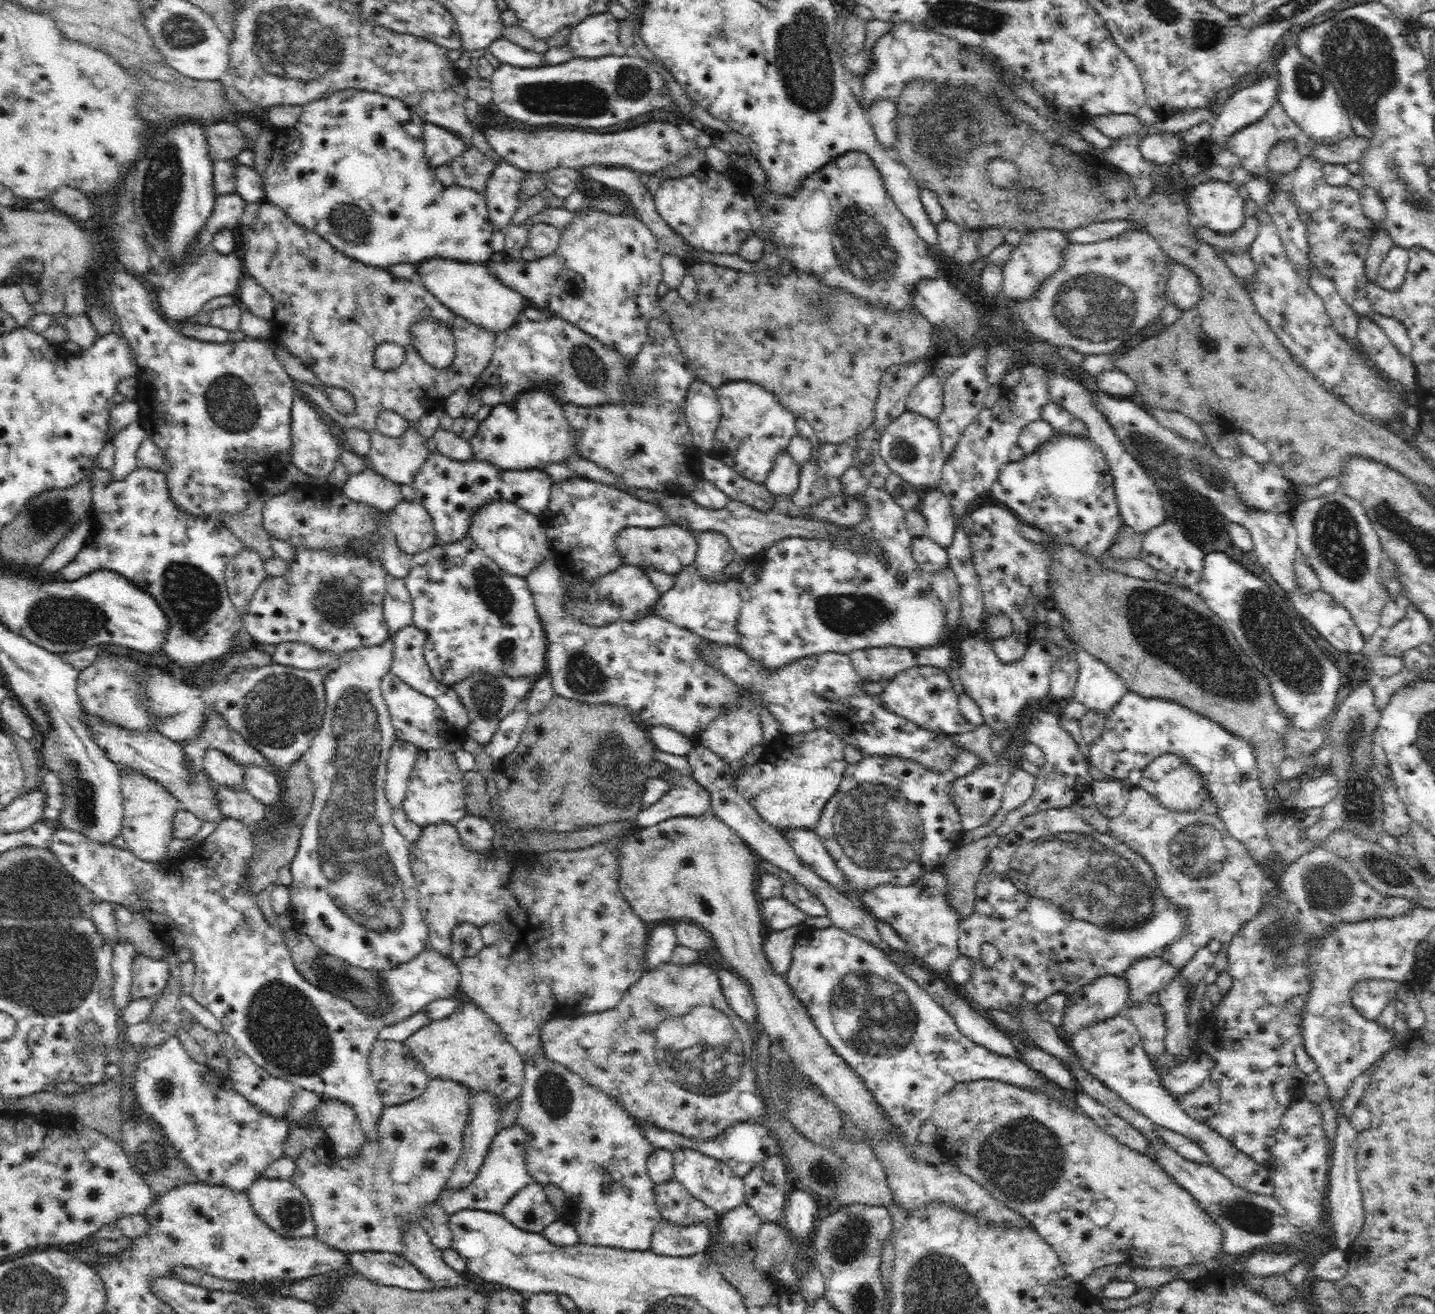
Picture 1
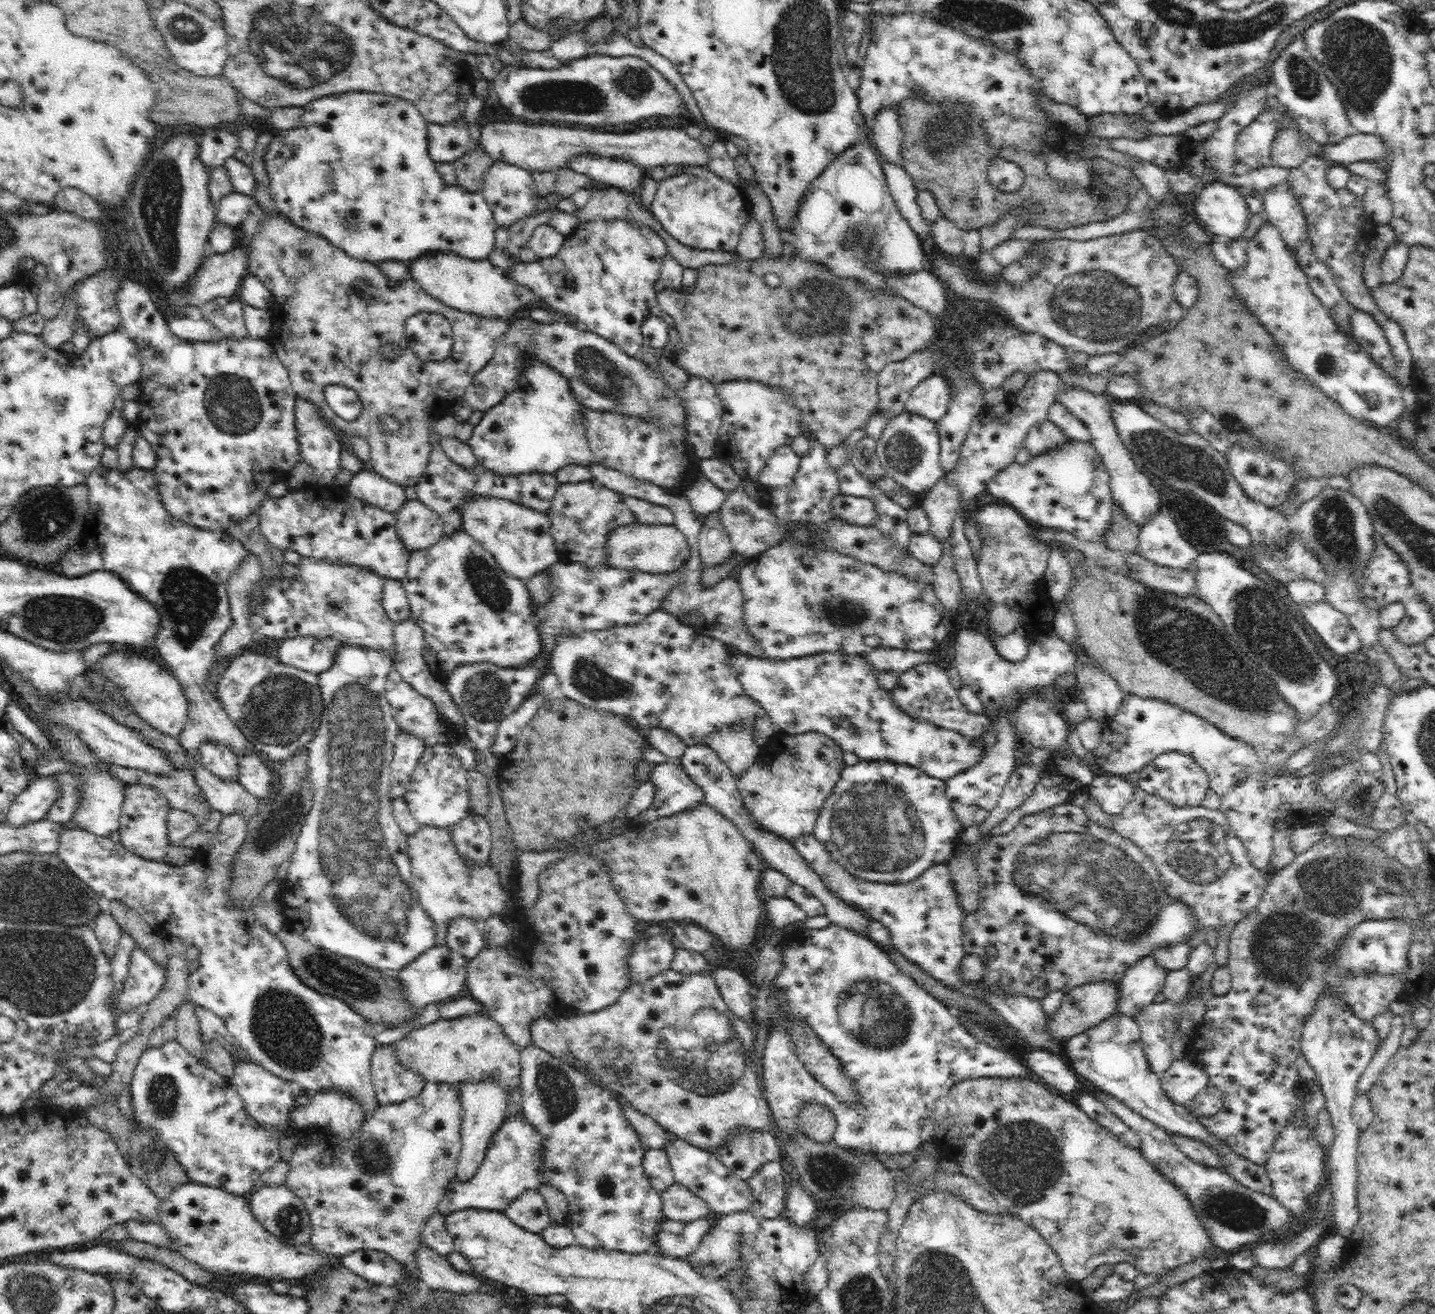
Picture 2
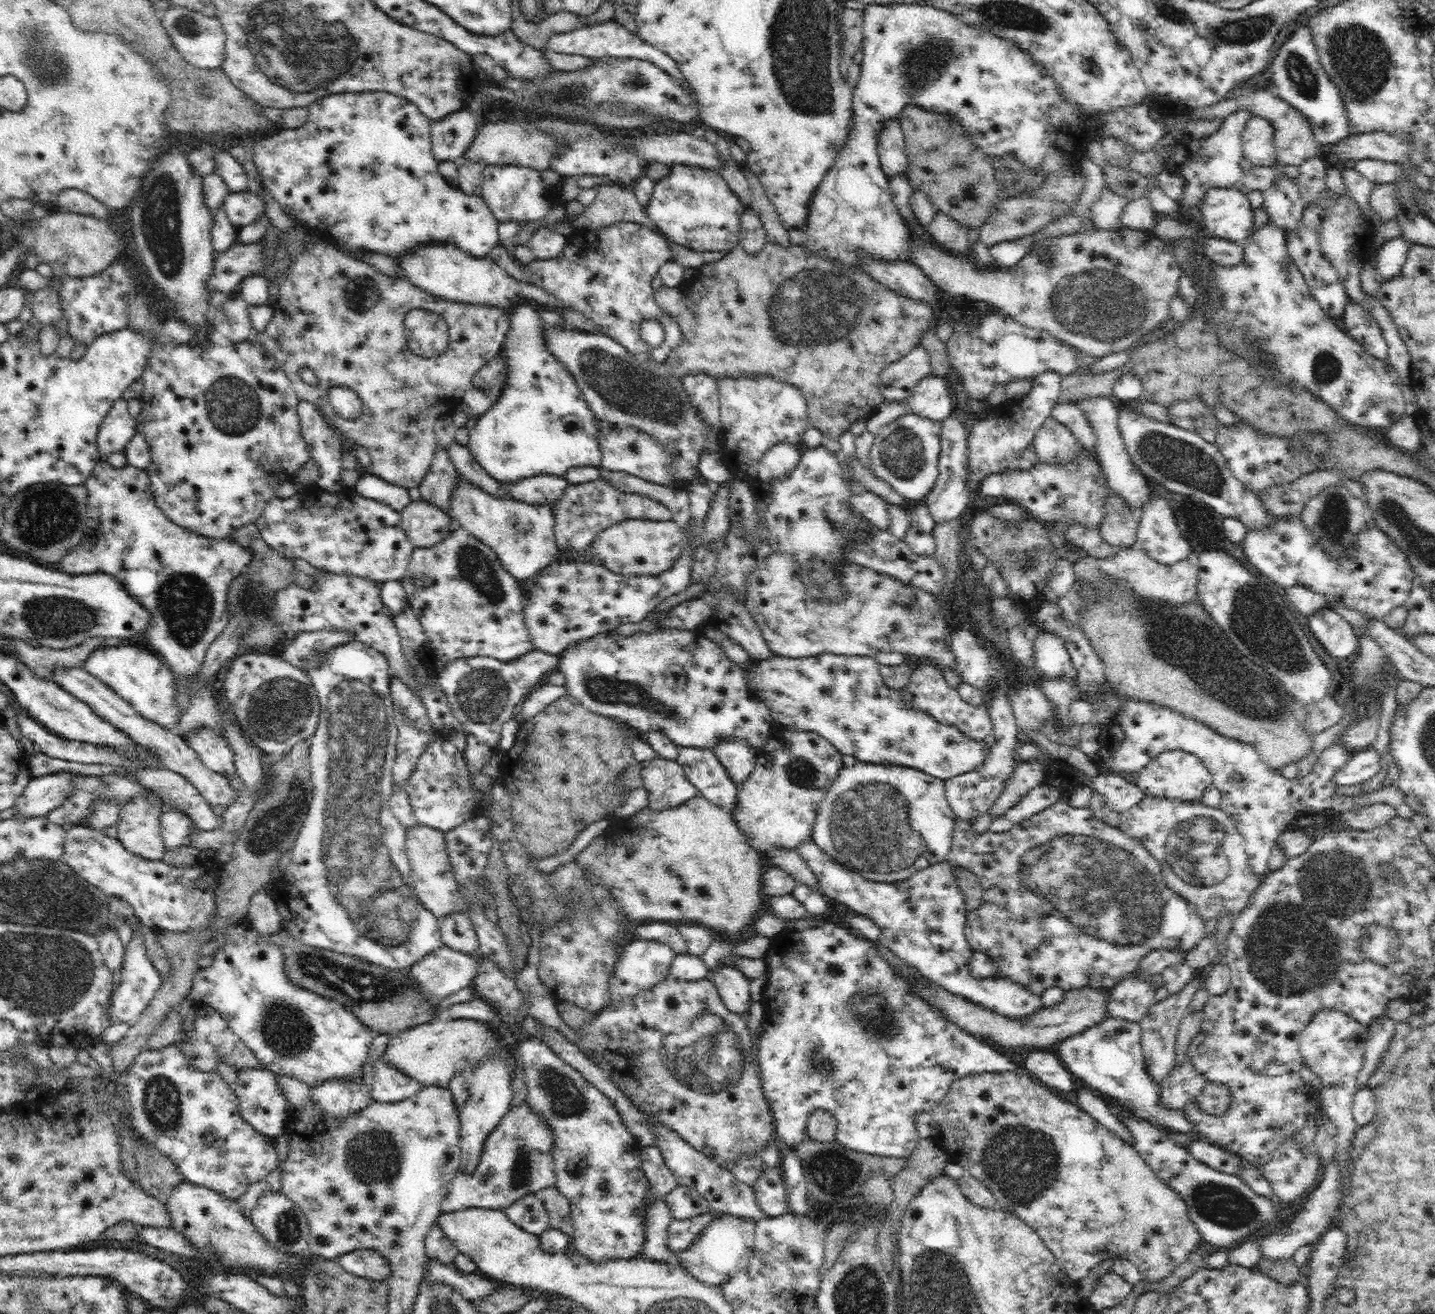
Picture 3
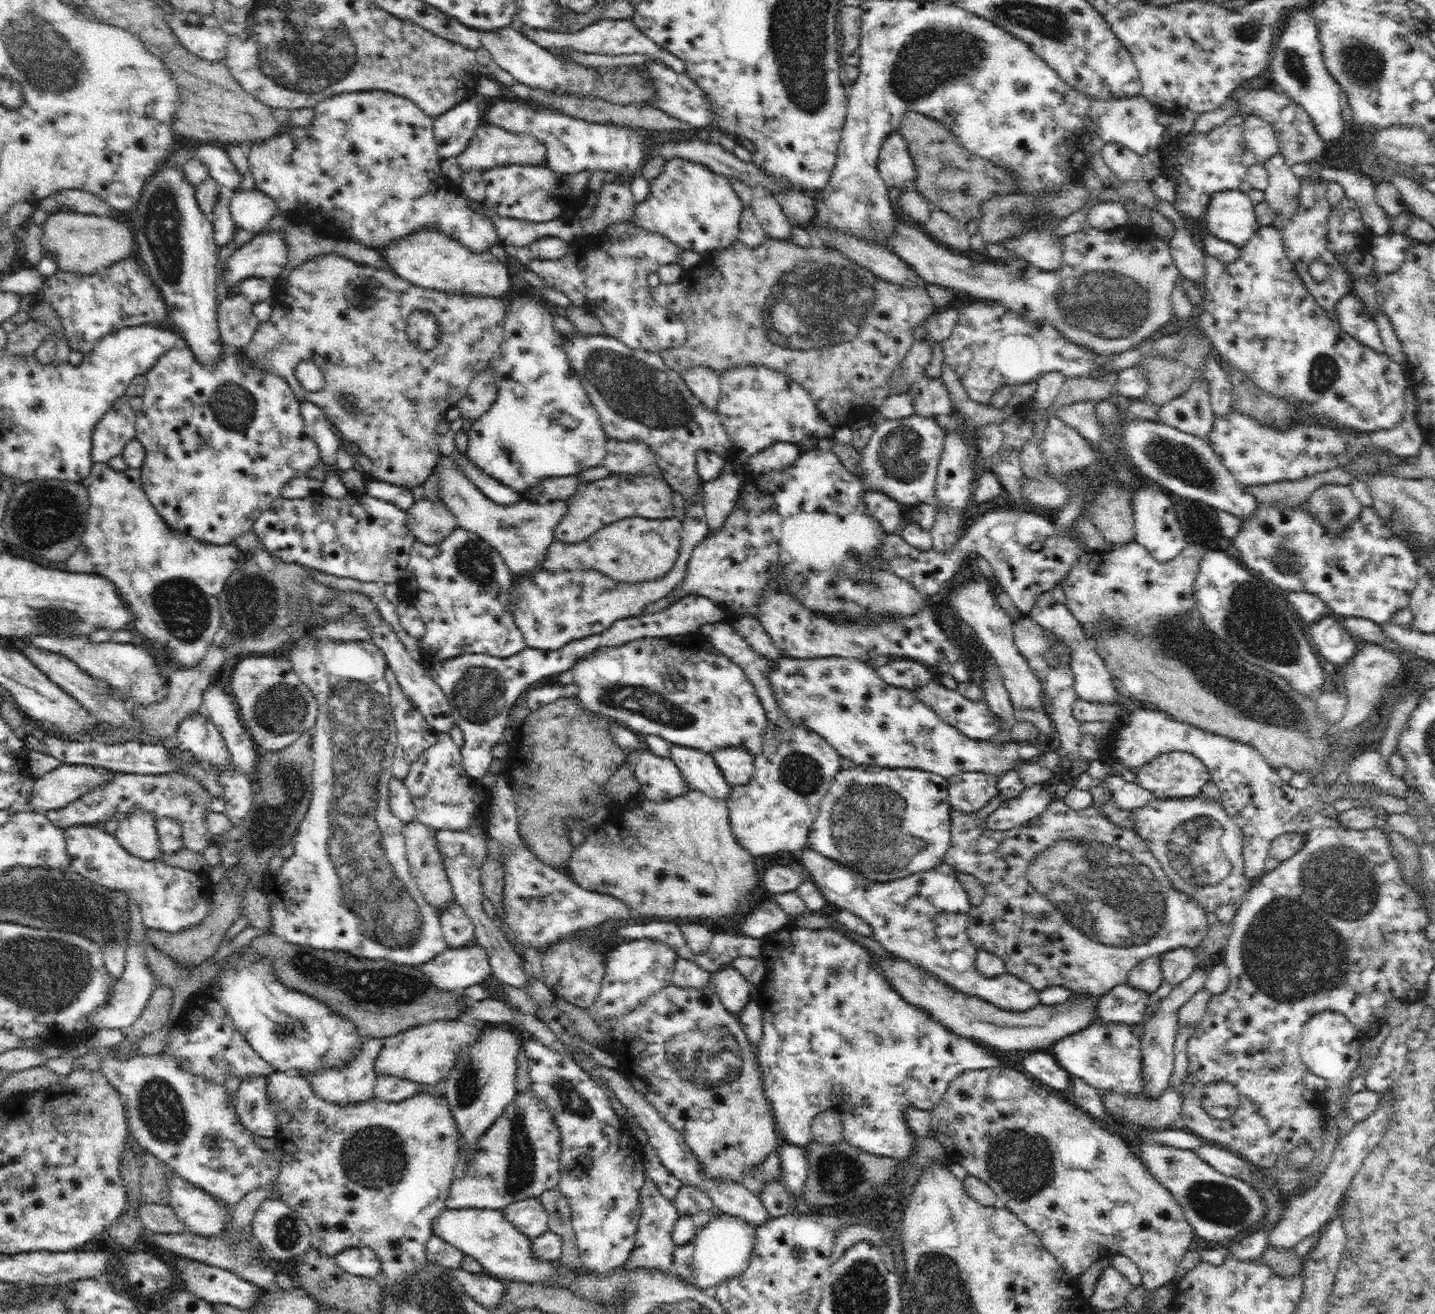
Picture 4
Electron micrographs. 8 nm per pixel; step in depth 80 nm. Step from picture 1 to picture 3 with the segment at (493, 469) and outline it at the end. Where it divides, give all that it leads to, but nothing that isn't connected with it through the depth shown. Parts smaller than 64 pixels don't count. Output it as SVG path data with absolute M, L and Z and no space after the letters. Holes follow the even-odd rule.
M438 443L432 464L419 486L421 498L450 514L450 494L460 477L463 476L456 470L448 451ZM538 475L504 483L510 497L534 505L553 506L565 493L569 482L563 476Z

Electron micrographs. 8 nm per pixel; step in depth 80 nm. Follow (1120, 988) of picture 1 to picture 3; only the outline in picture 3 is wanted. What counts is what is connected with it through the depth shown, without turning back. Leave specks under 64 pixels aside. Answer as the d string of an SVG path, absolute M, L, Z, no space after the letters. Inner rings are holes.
M927 981L924 987L918 987L915 982L909 982L908 987L916 993L916 997L926 999L930 1005L942 1012L949 1022L954 1022L962 1030L980 1038L982 1040L992 1040L996 1044L1002 1044L1006 1048L1014 1048L1014 1046L1050 1046L1058 1040L1064 1040L1075 1034L1081 1033L1083 1030L1096 1026L1103 1022L1107 1017L1106 1002L1108 1002L1108 994L1110 989L1096 989L1094 987L1085 986L1081 989L1072 989L1066 992L1063 999L1052 1006L1052 1008L1042 1007L1037 1014L1030 1016L1024 1021L1016 1021L1005 1015L998 1014L977 1002L972 1002L968 998L952 994L938 984Z

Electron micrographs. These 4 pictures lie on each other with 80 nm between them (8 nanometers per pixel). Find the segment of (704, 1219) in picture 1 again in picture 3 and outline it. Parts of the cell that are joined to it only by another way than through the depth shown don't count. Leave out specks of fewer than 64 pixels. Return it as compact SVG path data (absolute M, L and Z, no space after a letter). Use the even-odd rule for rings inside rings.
M676 1185L666 1196L665 1203L677 1220L687 1220L710 1210L709 1202L693 1188Z

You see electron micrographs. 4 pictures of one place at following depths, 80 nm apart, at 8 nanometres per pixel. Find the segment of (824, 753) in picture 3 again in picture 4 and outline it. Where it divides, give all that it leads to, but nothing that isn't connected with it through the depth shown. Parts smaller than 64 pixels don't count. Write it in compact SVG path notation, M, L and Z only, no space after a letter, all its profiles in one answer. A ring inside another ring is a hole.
M727 621L706 623L700 626L698 633L742 667L754 685L768 719L762 738L763 750L755 756L752 780L748 784L732 785L731 796L726 800L730 829L736 841L755 857L776 852L798 854L806 847L822 798L841 770L840 754L822 736L802 724L794 724L783 713L769 681L769 659L752 650L734 625Z

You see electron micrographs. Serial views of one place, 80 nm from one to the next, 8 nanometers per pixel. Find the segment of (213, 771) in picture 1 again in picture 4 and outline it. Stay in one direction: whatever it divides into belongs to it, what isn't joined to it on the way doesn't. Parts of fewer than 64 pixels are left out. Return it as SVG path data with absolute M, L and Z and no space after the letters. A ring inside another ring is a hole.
M201 710L186 716L177 730L177 741L183 750L190 750L202 763L220 768L220 772L231 764L231 753L220 730Z

